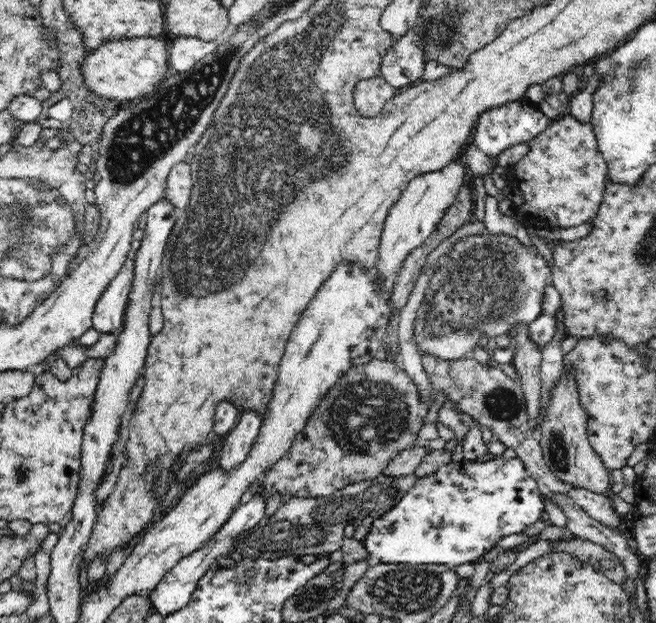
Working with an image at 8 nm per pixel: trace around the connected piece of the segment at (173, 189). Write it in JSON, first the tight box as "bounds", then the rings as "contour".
{"bounds":[165,162,193,211],"contour":[[[180,162],[171,168],[171,173],[167,178],[165,198],[178,208],[178,211],[184,210],[189,205],[193,189],[191,166],[191,163]]]}

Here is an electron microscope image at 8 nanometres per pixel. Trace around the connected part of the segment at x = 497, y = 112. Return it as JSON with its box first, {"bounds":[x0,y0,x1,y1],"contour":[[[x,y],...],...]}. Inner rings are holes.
{"bounds":[470,98,552,163],"contour":[[[525,98],[516,101],[510,100],[510,102],[504,102],[502,106],[486,108],[476,120],[476,126],[473,126],[470,139],[476,142],[478,148],[496,163],[498,154],[501,154],[503,150],[536,138],[536,134],[544,132],[551,122],[552,120],[544,115],[538,104],[531,103]]]}

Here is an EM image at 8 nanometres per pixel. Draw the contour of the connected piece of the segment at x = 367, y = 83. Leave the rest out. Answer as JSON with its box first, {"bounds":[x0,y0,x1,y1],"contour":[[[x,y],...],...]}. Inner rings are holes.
{"bounds":[353,74,396,117],"contour":[[[380,74],[355,84],[353,104],[362,116],[373,117],[395,94],[396,89],[389,85]]]}

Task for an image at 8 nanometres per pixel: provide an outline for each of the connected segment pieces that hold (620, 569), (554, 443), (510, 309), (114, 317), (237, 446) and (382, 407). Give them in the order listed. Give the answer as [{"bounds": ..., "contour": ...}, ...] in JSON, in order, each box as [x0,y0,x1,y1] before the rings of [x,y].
[{"bounds":[555,539,628,588],"contour":[[[584,539],[559,540],[555,546],[555,551],[560,550],[575,554],[582,562],[587,562],[622,588],[628,580],[628,574],[625,572],[622,561],[614,553],[595,542]]]},{"bounds":[539,369,612,495],"contour":[[[564,369],[562,380],[560,384],[556,384],[552,398],[548,402],[546,418],[540,424],[542,432],[539,443],[543,459],[551,473],[558,480],[565,482],[570,489],[578,488],[594,494],[609,495],[612,481],[610,470],[589,442],[587,421],[588,413],[581,406],[573,372],[566,372]]]},{"bounds":[415,233,551,361],"contour":[[[492,233],[491,235],[487,236],[473,235],[464,239],[462,242],[457,243],[449,254],[440,256],[438,258],[438,263],[442,265],[441,268],[443,269],[431,276],[428,287],[425,290],[423,302],[419,311],[417,312],[418,319],[416,324],[415,338],[418,342],[418,348],[421,355],[430,353],[430,355],[434,355],[436,358],[450,361],[456,359],[472,359],[476,342],[487,341],[492,344],[494,337],[498,336],[498,334],[510,334],[511,329],[518,324],[518,322],[530,324],[536,317],[543,314],[541,312],[542,307],[540,307],[540,300],[542,300],[540,294],[542,294],[542,290],[544,290],[544,284],[546,284],[546,282],[548,282],[548,280],[551,278],[550,268],[544,261],[544,258],[542,258],[539,253],[536,253],[534,247],[520,245],[516,237],[512,237],[506,233]]]},{"bounds":[93,260,135,333],"contour":[[[126,260],[120,272],[104,289],[93,312],[93,327],[101,333],[117,333],[124,328],[125,310],[135,279],[135,262]]]},{"bounds":[218,410,261,471],"contour":[[[244,410],[236,426],[223,437],[222,449],[218,456],[218,467],[222,471],[239,467],[247,459],[260,430],[261,417],[259,414],[256,411]]]},{"bounds":[260,357,428,504],"contour":[[[377,357],[367,364],[360,364],[359,366],[350,368],[341,375],[336,384],[334,384],[334,387],[328,390],[328,393],[321,399],[320,405],[312,410],[312,414],[310,414],[308,422],[305,423],[304,429],[296,436],[296,439],[292,442],[292,446],[288,446],[288,450],[286,450],[284,456],[280,460],[276,460],[268,470],[264,470],[264,474],[260,479],[263,484],[261,496],[265,499],[265,504],[267,499],[274,494],[280,496],[290,495],[292,498],[326,498],[330,494],[334,494],[334,492],[345,488],[348,484],[356,484],[362,481],[368,482],[376,478],[402,450],[406,450],[419,443],[417,439],[418,431],[423,428],[423,420],[428,412],[428,407],[426,406],[426,404],[420,401],[419,392],[410,376],[403,370],[402,366],[399,367],[394,362],[388,362],[388,360],[382,357]]]}]

